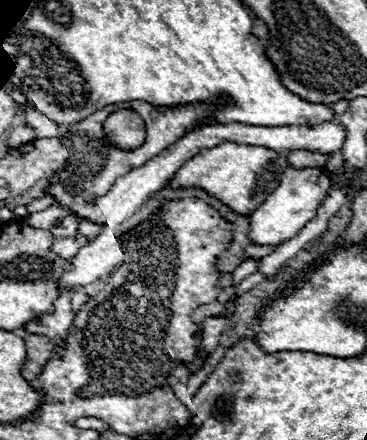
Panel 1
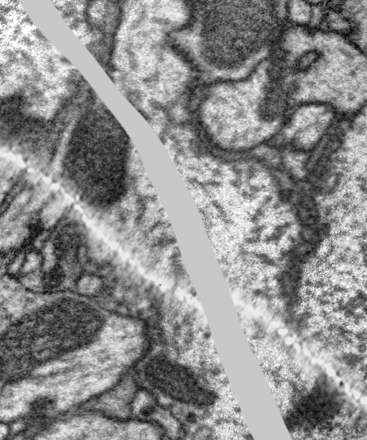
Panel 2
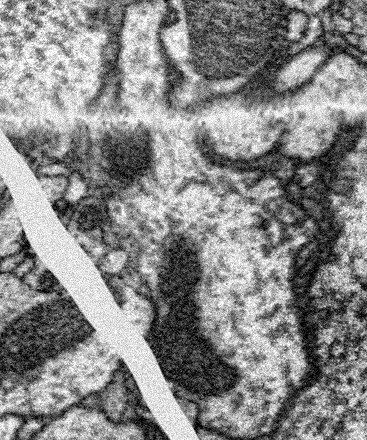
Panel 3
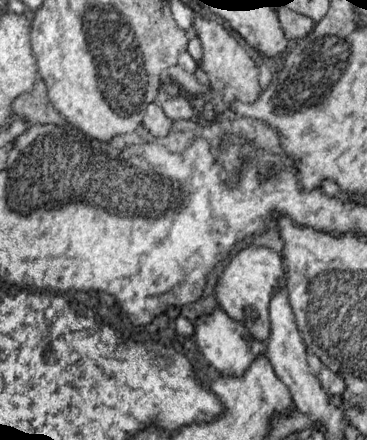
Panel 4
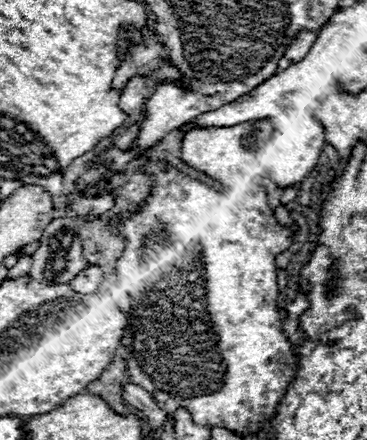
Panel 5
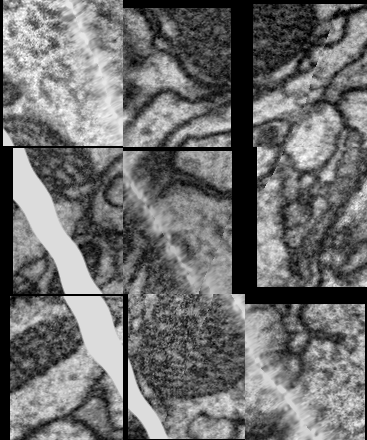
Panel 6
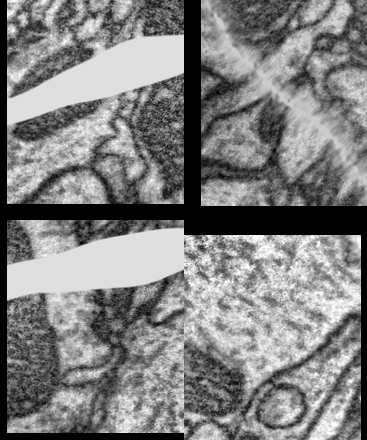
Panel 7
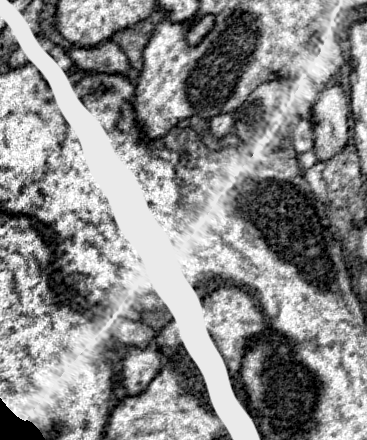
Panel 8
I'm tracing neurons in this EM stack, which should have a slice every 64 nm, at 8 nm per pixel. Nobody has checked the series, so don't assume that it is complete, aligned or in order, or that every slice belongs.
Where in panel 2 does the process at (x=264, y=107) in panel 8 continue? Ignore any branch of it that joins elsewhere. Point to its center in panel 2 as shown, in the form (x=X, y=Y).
(x=60, y=271)

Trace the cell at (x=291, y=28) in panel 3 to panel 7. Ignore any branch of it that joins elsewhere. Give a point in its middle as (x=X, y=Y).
(x=311, y=10)

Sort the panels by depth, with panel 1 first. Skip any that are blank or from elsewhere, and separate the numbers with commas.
1, 7, 6, 5, 4, 3, 2, 8

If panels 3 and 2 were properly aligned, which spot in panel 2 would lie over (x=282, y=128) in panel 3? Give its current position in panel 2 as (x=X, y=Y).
(x=274, y=128)

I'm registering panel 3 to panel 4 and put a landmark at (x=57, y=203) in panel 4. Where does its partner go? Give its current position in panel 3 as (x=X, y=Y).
(x=213, y=340)

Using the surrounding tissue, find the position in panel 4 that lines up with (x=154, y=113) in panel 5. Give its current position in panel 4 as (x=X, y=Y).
(x=297, y=225)

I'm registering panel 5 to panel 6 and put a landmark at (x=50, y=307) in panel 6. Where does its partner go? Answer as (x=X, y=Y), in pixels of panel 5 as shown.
(x=49, y=289)

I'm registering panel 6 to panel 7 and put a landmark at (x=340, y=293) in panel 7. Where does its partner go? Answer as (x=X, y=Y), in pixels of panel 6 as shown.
(x=153, y=73)

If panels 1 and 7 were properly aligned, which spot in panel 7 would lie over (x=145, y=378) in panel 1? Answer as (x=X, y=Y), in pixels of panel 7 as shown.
(x=37, y=384)

